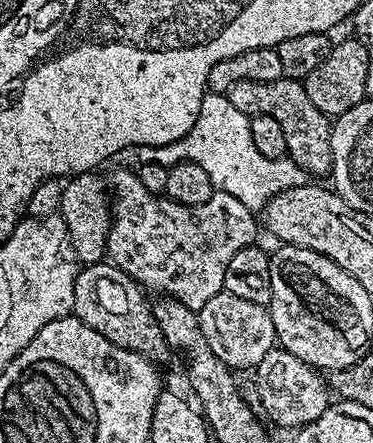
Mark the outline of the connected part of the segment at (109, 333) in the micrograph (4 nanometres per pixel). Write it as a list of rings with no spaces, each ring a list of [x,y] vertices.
[[[109,262],[87,264],[74,278],[73,315],[77,316],[80,322],[92,326],[92,330],[96,330],[96,334],[104,334],[104,338],[108,338],[108,342],[121,348],[127,348],[129,352],[145,356],[151,362],[159,362],[158,360],[162,360],[168,355],[166,339],[154,317],[151,301],[149,299],[146,301],[145,295],[147,296],[147,293],[142,285],[137,284],[132,277],[124,274],[113,264]]]

